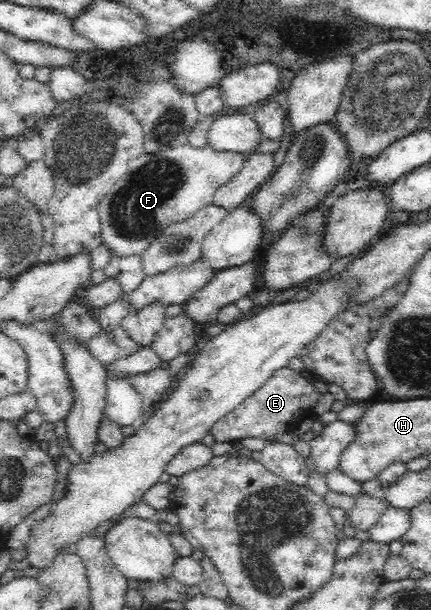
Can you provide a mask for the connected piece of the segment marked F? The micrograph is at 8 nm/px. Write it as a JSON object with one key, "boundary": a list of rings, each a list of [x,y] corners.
{"boundary":[[[188,142],[180,147],[168,148],[156,153],[146,152],[130,160],[129,171],[114,184],[98,206],[103,243],[117,257],[142,253],[167,226],[184,221],[199,209],[212,204],[215,191],[242,169],[245,159],[246,157],[244,158],[240,153],[216,151],[208,143],[206,147],[196,147]]]}

